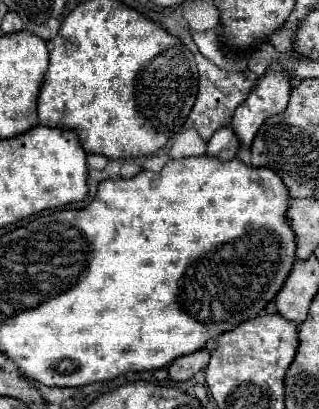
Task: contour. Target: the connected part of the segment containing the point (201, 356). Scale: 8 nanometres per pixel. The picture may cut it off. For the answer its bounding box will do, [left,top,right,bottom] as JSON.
[168,349,210,381]

